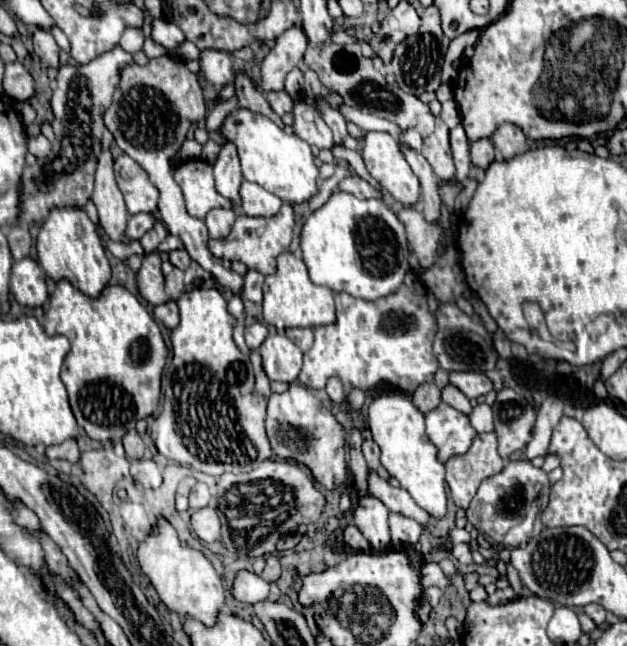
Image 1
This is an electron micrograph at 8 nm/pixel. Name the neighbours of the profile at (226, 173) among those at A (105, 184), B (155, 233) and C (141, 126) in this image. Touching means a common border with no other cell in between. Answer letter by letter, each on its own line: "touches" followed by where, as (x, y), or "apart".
A: apart
B: apart
C: apart

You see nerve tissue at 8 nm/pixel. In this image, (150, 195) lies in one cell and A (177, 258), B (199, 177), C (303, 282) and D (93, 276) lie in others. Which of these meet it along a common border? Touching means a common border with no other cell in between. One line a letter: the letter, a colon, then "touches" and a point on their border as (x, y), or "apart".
A: apart
B: apart
C: apart
D: apart

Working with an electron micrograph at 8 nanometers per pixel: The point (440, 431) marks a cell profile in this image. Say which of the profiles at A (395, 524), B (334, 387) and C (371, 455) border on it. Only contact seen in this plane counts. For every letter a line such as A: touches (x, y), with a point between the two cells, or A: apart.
A: apart
B: apart
C: apart

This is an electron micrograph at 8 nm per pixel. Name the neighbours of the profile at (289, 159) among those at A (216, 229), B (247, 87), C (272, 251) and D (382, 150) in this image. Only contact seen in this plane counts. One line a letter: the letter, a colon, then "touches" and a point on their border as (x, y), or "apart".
A: apart
B: touches (262, 115)
C: touches (289, 202)
D: apart

